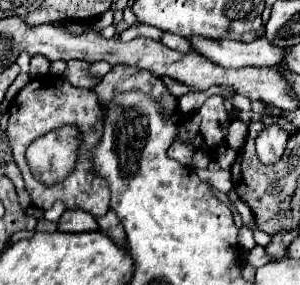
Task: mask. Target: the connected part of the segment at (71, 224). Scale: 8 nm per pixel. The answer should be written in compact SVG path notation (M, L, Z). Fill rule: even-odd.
M81 208L65 210L63 216L59 218L59 232L93 232L93 230L99 230L97 220Z

